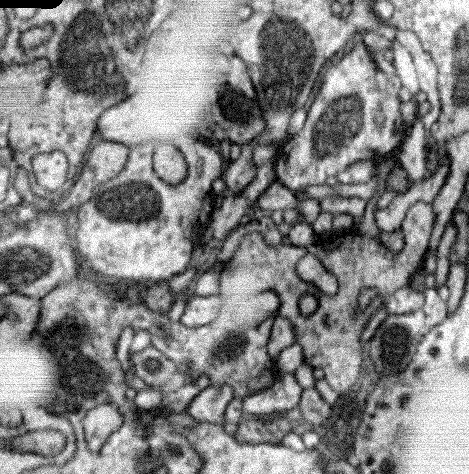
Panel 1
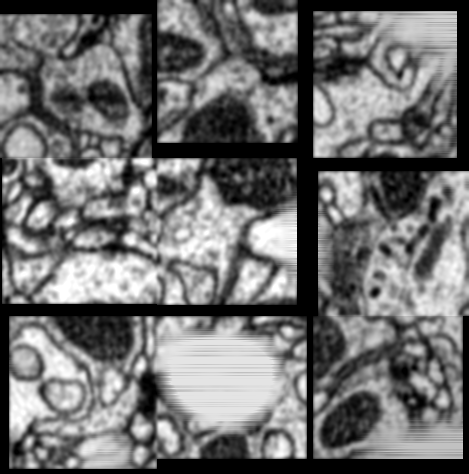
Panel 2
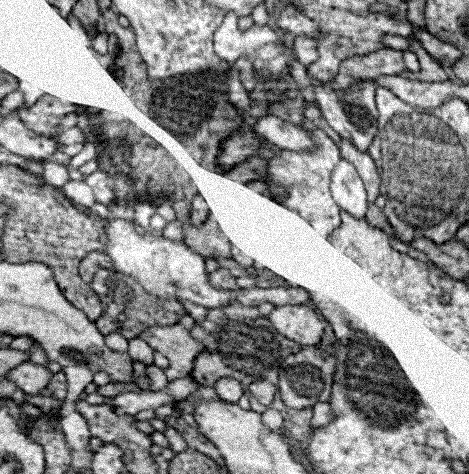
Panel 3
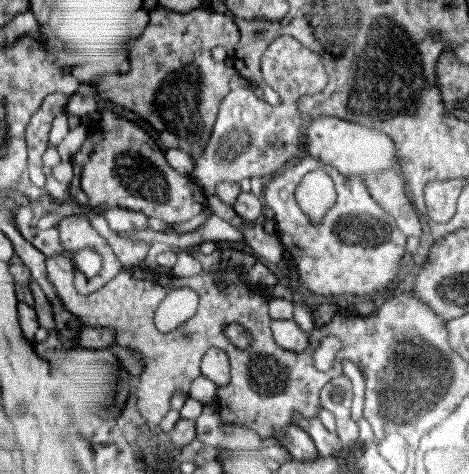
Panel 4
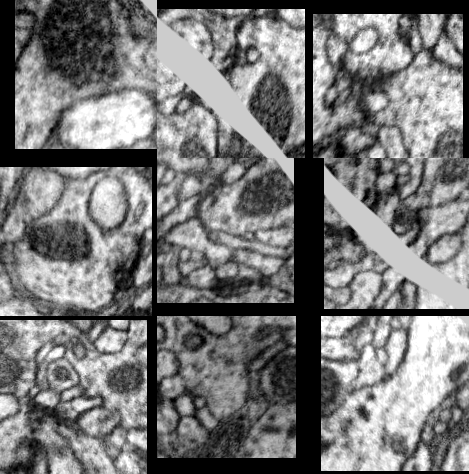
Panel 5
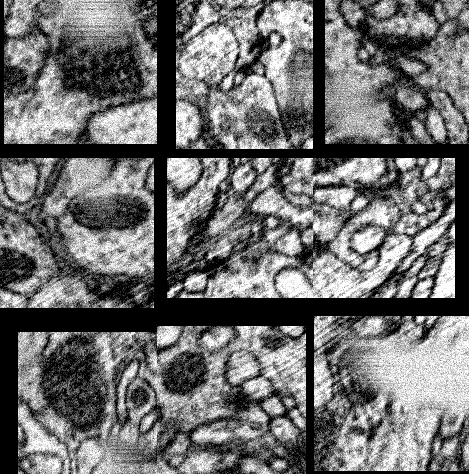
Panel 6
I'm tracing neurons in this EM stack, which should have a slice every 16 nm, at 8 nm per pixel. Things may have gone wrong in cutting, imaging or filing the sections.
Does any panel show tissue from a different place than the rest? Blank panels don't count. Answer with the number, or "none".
3

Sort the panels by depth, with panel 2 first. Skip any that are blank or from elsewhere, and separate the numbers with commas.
2, 4, 6, 5, 1

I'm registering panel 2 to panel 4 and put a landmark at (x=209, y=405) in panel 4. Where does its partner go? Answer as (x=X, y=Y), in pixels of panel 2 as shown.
(x=134, y=175)

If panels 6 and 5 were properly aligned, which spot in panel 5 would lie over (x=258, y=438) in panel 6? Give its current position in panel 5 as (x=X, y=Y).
(x=167, y=435)

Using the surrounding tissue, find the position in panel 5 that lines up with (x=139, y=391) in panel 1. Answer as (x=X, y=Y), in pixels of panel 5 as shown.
(x=42, y=390)

